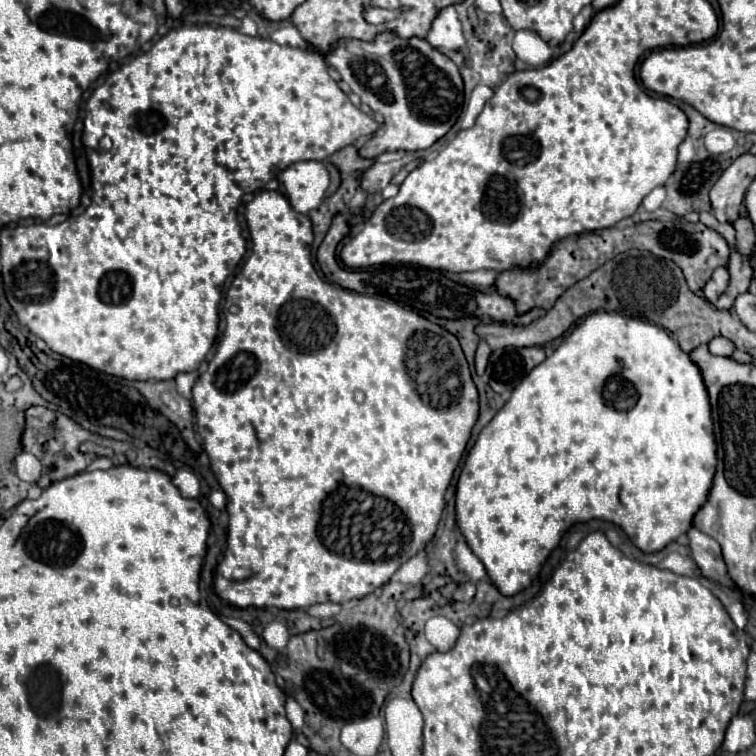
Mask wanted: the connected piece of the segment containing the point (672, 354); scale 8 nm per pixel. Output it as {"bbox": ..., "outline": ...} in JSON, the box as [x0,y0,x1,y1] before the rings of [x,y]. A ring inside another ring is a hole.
{"bbox":[456,311,717,597],"outline":[[[596,311],[588,317],[584,317],[582,323],[576,325],[566,335],[566,339],[558,345],[558,349],[550,357],[546,357],[538,367],[534,367],[516,385],[516,389],[512,391],[512,397],[506,401],[506,405],[480,431],[474,447],[468,451],[466,463],[464,463],[460,477],[458,477],[456,523],[458,523],[460,533],[466,539],[468,547],[484,563],[486,573],[492,579],[492,583],[498,587],[498,591],[502,595],[512,597],[532,583],[532,579],[538,575],[540,567],[544,565],[544,561],[548,559],[552,549],[560,543],[560,537],[574,523],[580,523],[580,521],[604,519],[604,521],[618,525],[642,553],[654,553],[654,551],[664,549],[670,541],[676,541],[682,533],[686,533],[690,529],[694,513],[702,507],[702,501],[706,501],[706,493],[710,491],[710,481],[714,479],[717,461],[711,406],[708,403],[706,385],[702,381],[702,375],[698,373],[698,367],[690,361],[690,355],[686,355],[680,349],[680,345],[668,335],[666,329],[662,329],[654,323],[648,323],[638,317],[626,317],[620,313],[616,315],[614,311],[610,311],[610,313]]]}

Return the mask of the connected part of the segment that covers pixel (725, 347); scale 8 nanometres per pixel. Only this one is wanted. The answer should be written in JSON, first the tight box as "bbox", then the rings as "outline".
{"bbox":[708,337,734,357],"outline":[[[716,337],[714,341],[708,343],[708,349],[712,355],[720,355],[720,357],[730,357],[734,351],[734,345],[730,345],[730,341],[726,341],[724,337]]]}

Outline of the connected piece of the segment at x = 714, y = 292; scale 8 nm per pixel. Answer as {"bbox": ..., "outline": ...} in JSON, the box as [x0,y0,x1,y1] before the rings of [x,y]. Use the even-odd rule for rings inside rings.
{"bbox":[702,267,728,303],"outline":[[[718,267],[712,275],[712,279],[706,283],[706,287],[702,289],[702,295],[706,301],[716,303],[716,299],[722,295],[722,291],[728,287],[728,269]]]}

